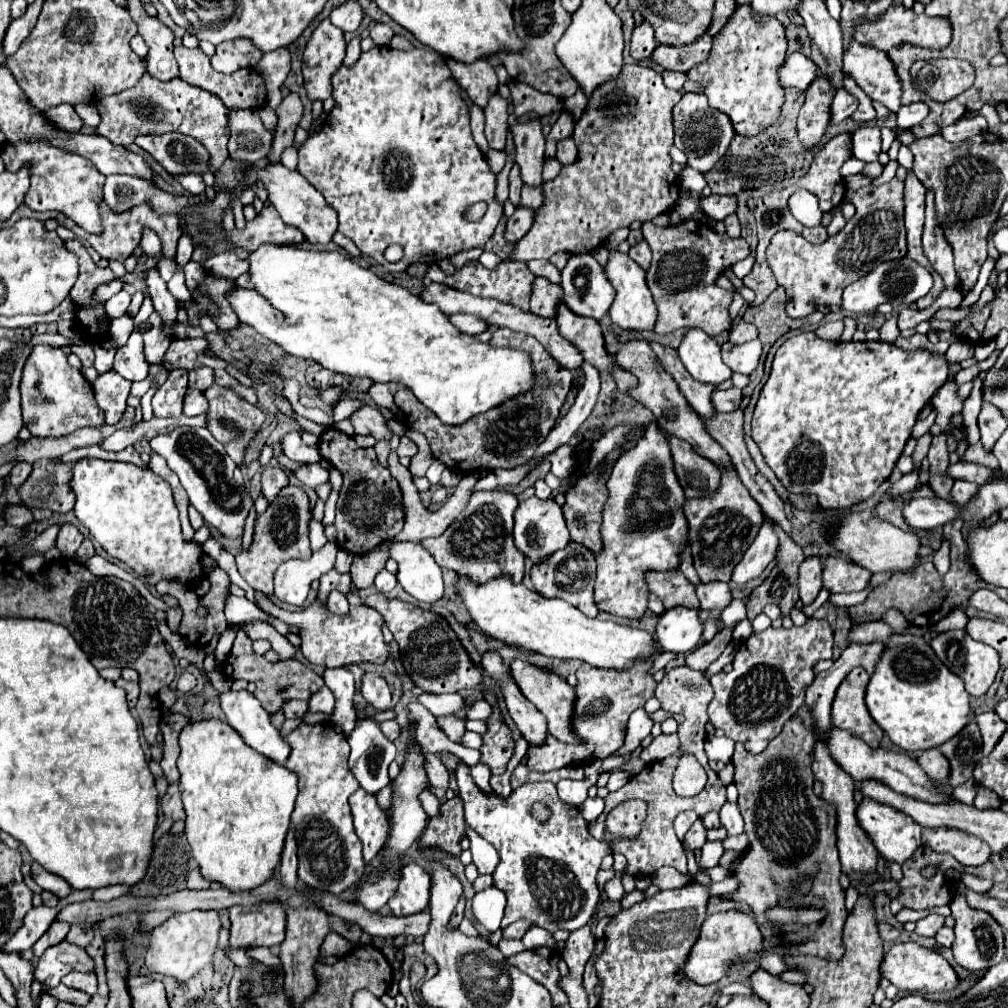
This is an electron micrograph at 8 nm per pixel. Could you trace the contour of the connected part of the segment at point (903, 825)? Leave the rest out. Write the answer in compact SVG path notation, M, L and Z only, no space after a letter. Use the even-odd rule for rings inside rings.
M873 799L861 801L857 819L887 861L903 863L923 843L921 827L911 817Z

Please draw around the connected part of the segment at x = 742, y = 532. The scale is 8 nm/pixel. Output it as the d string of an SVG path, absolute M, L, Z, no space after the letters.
M731 465L719 467L721 485L717 495L707 499L687 499L685 501L685 517L689 523L689 547L693 553L695 569L701 581L729 581L733 567L743 559L745 551L757 537L757 531L763 523L763 511L759 503L749 495L741 479L737 479L737 471Z

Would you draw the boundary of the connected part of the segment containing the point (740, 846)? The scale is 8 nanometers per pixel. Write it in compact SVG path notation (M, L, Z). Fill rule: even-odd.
M741 833L739 837L725 837L723 839L723 845L725 849L735 849L735 851L743 851L748 846L748 838L745 833Z

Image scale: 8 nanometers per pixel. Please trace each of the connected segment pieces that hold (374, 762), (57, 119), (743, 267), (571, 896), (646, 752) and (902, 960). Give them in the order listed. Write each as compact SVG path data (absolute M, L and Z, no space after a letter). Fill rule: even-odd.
M371 719L359 721L349 737L349 745L349 769L361 789L377 793L387 787L391 781L387 775L387 765L395 759L395 745L381 735L379 725Z
M69 103L51 107L51 109L43 111L43 115L49 121L53 121L57 127L61 127L63 131L79 131L83 127L83 119L75 113L73 105L69 105Z
M747 257L747 259L739 261L739 263L735 263L731 269L733 269L733 273L735 273L737 279L745 279L745 275L749 275L753 263L755 263L755 259L753 257Z
M463 761L457 763L455 777L459 785L459 797L465 803L465 823L473 827L485 841L489 841L499 851L499 865L493 871L493 881L495 881L495 887L507 895L507 907L505 907L505 917L503 917L501 927L507 927L521 919L535 923L551 933L555 933L557 929L575 931L583 927L591 919L595 905L599 903L597 873L601 869L601 859L607 855L613 855L613 849L611 849L613 839L635 839L639 835L641 823L645 821L645 815L647 815L647 805L641 799L629 799L617 805L607 815L605 839L597 841L595 837L589 835L587 823L581 817L579 809L573 805L565 805L557 797L557 789L553 783L525 783L519 789L515 789L509 797L501 797L497 793L485 795L485 791L481 791L473 783L473 777L469 775L469 765L465 765ZM533 803L543 803L549 809L547 821L537 821L533 817L531 813Z
M677 733L673 735L659 735L651 741L649 747L645 747L641 751L641 759L645 763L651 763L651 761L659 761L659 759L665 759L667 755L675 753L679 749L679 739L677 739Z
M895 943L883 959L881 973L889 979L901 993L935 993L935 991L951 991L955 989L961 979L953 971L953 967L933 949L921 947L917 943Z

